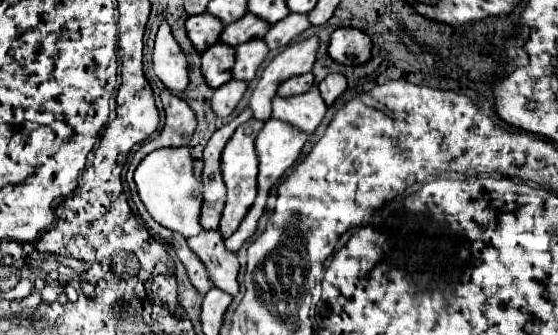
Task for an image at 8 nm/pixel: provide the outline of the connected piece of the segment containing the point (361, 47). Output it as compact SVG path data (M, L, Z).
M338 28L332 34L328 54L338 62L338 64L352 64L346 54L354 52L358 58L354 64L364 64L370 60L370 50L372 50L372 40L358 28Z

